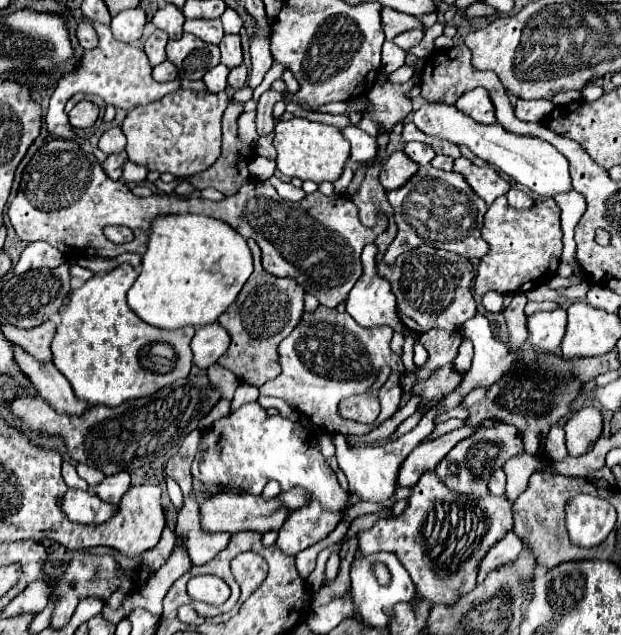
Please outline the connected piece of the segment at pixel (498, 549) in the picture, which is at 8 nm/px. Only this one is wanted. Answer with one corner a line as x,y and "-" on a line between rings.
513,531
507,533
507,537
503,537
481,561
477,574
477,585
482,583
493,569
515,561
521,553
521,549
523,549
523,541

